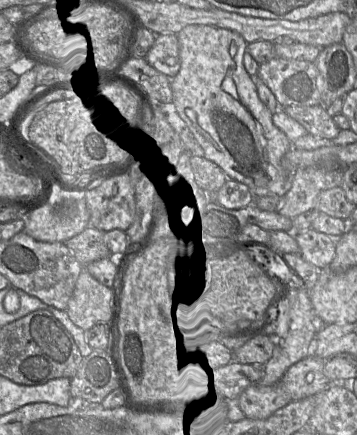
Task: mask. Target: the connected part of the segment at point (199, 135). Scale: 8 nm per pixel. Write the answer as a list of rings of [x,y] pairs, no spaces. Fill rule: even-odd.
[[[202,24],[187,25],[181,31],[179,31],[176,36],[179,43],[180,70],[173,78],[170,78],[172,90],[171,113],[174,113],[175,120],[178,121],[181,118],[186,123],[195,139],[204,150],[204,157],[206,159],[217,164],[224,171],[228,178],[234,179],[247,185],[254,197],[267,195],[278,195],[280,197],[283,197],[291,188],[291,183],[289,175],[281,165],[281,160],[291,148],[291,143],[286,134],[273,123],[273,113],[260,100],[256,90],[255,82],[244,67],[243,56],[246,52],[248,43],[239,33],[235,31]]]

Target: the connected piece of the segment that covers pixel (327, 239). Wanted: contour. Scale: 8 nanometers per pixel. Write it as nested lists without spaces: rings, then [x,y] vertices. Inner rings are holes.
[[[313,229],[295,235],[302,259],[318,270],[329,268],[335,257],[335,238]]]

